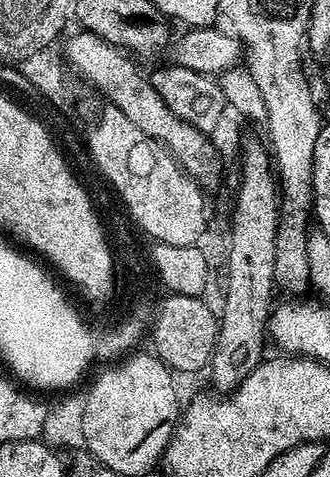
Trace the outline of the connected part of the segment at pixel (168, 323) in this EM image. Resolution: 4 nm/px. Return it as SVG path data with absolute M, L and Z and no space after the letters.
M166 295L162 305L157 306L152 326L153 352L167 369L178 373L198 373L207 368L214 355L214 345L218 341L219 318L205 305L202 297L188 295Z

